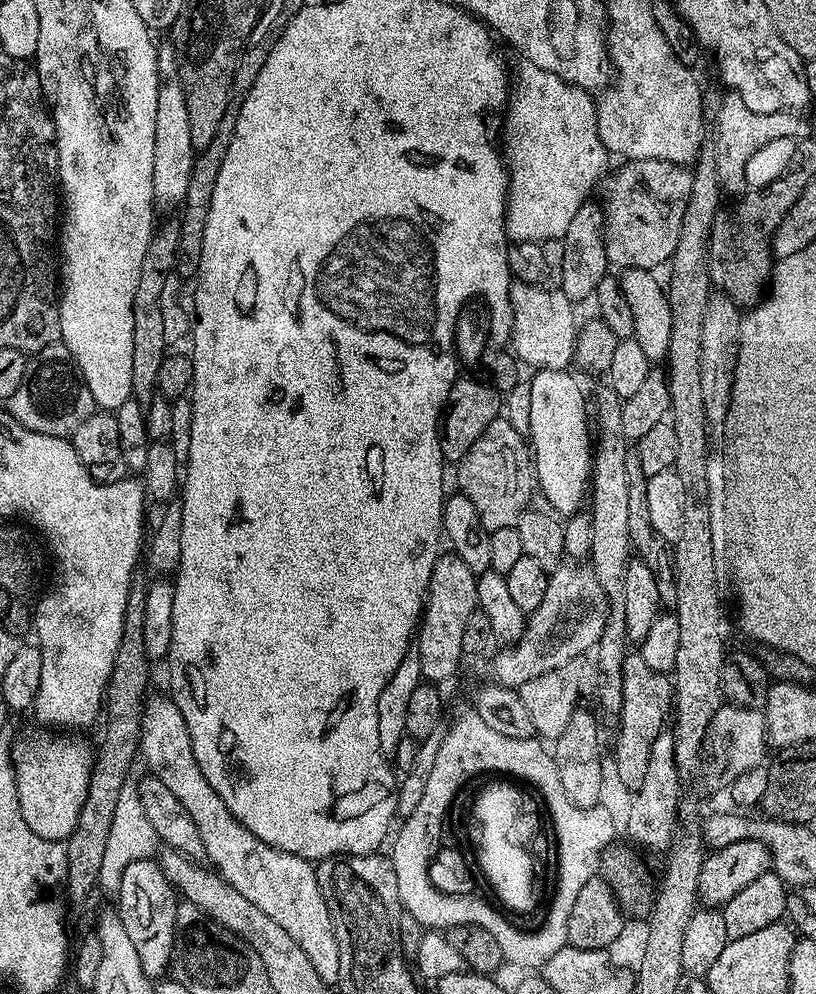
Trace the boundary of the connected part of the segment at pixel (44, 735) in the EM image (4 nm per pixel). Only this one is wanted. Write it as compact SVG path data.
M40 730L37 736L24 736L15 741L12 745L12 762L16 773L16 785L18 786L18 802L22 806L22 818L26 818L26 826L30 826L30 830L34 830L34 834L38 834L43 840L62 840L67 841L68 835L74 830L74 826L78 822L78 814L82 810L82 802L86 802L86 794L90 786L90 774L92 773L92 762L94 759L94 748L91 743L88 744L84 740L79 740L76 734L56 734L60 736L51 736L51 731Z

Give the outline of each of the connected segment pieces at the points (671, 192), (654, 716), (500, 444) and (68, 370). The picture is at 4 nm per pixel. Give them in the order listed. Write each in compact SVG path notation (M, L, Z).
M630 160L621 163L616 173L605 175L604 188L604 249L609 265L613 269L647 268L659 269L659 264L667 265L671 261L678 245L682 218L686 213L686 204L690 201L692 173L685 165L670 164L661 160Z
M639 654L625 655L622 662L622 710L618 717L620 729L616 732L616 749L611 753L618 764L619 777L629 786L639 786L642 778L646 778L646 762L650 762L650 746L654 746L654 738L665 727L664 719L669 719L674 708L674 689L672 681L665 673L653 670Z
M506 418L490 422L490 426L482 430L482 438L466 450L455 468L459 491L474 502L474 510L478 510L478 518L482 518L482 526L486 526L488 532L502 527L516 527L518 518L529 511L532 492L534 496L530 444L526 436L519 433Z
M57 342L35 353L22 386L18 386L16 393L6 402L6 408L19 424L38 434L70 438L98 407L86 382L76 371L68 348L63 342Z

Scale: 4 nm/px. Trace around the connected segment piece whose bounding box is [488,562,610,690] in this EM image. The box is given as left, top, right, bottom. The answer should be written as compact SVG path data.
M561 562L551 569L546 595L538 610L527 613L524 633L517 644L504 646L488 664L493 681L507 688L519 689L538 674L550 674L558 666L573 663L583 652L591 653L600 641L608 621L610 601L591 567L576 562Z

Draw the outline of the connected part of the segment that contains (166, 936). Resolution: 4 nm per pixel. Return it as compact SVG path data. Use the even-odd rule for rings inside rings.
M149 858L130 862L130 866L122 870L119 900L120 921L122 926L126 926L126 935L134 942L134 950L138 950L142 970L153 978L163 977L169 971L172 962L172 947L176 941L176 906L178 903L176 889L162 874L159 863Z

